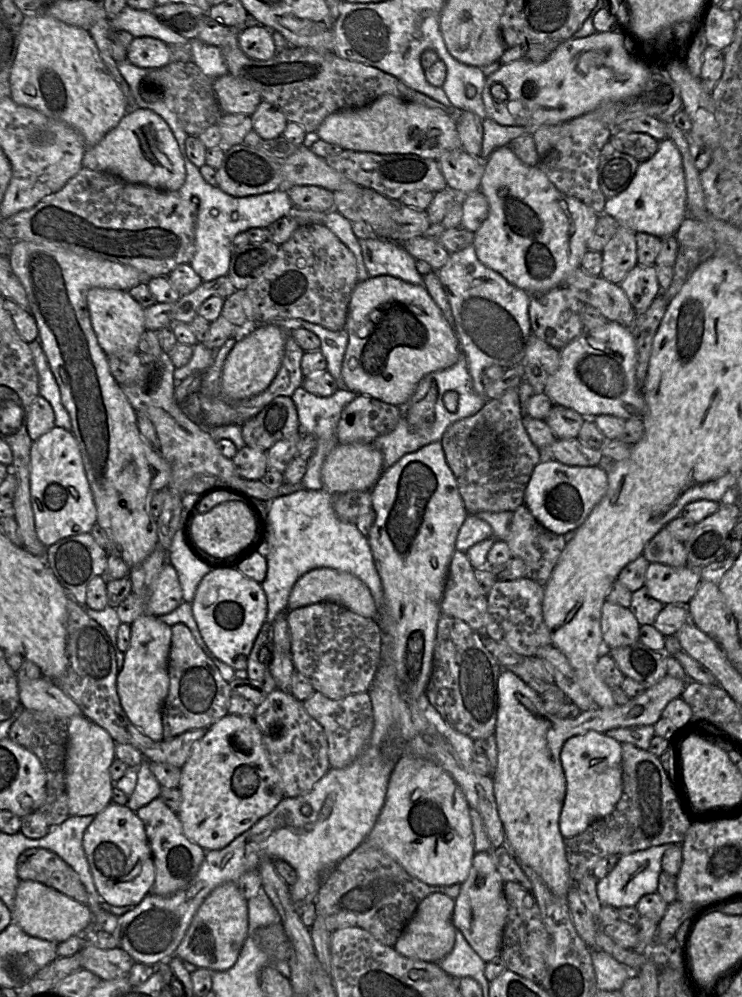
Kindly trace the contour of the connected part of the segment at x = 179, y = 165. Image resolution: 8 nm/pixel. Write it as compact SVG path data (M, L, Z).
M129 109L120 123L109 131L100 142L88 147L83 155L82 164L84 168L109 172L130 183L169 192L178 191L186 179L184 161L172 130L160 115L149 109Z

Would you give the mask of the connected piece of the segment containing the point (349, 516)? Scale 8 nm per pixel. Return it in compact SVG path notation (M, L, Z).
M349 491L331 494L332 507L338 519L355 523L359 516L373 510L371 491Z

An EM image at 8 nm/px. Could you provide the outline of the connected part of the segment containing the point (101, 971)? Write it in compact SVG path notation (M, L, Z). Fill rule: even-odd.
M89 937L79 952L82 969L92 972L101 980L126 978L135 964L132 957L121 948L101 949Z

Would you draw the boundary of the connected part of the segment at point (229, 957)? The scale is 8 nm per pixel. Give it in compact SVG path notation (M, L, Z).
M236 882L216 887L202 902L172 956L187 961L198 968L226 971L237 961L248 930L248 901L241 894Z

